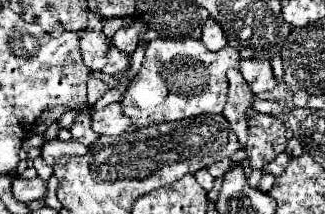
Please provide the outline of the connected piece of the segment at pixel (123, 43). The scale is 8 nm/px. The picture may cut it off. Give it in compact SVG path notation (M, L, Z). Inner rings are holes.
M135 21L135 23L129 25L129 27L119 29L117 35L113 37L113 45L115 45L119 51L123 51L123 53L133 55L133 51L137 49L139 31L141 31L141 23L139 23L139 21Z

